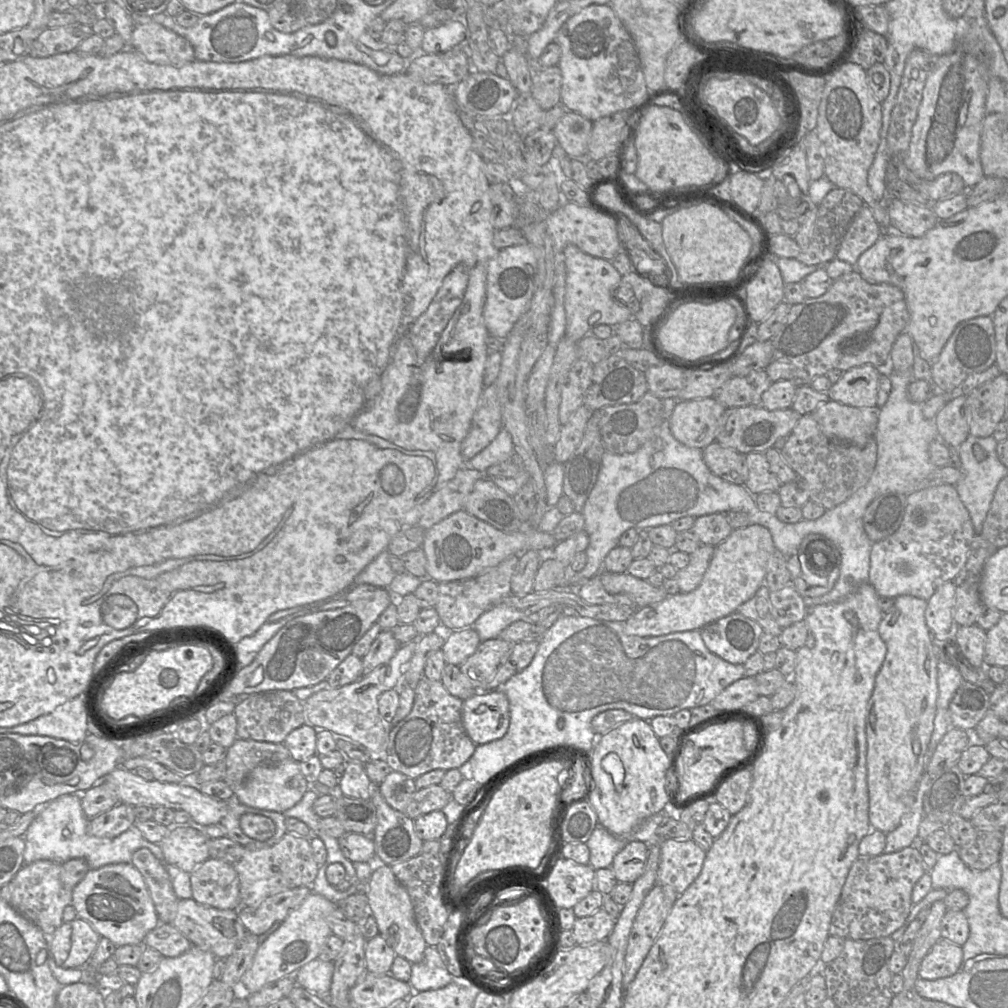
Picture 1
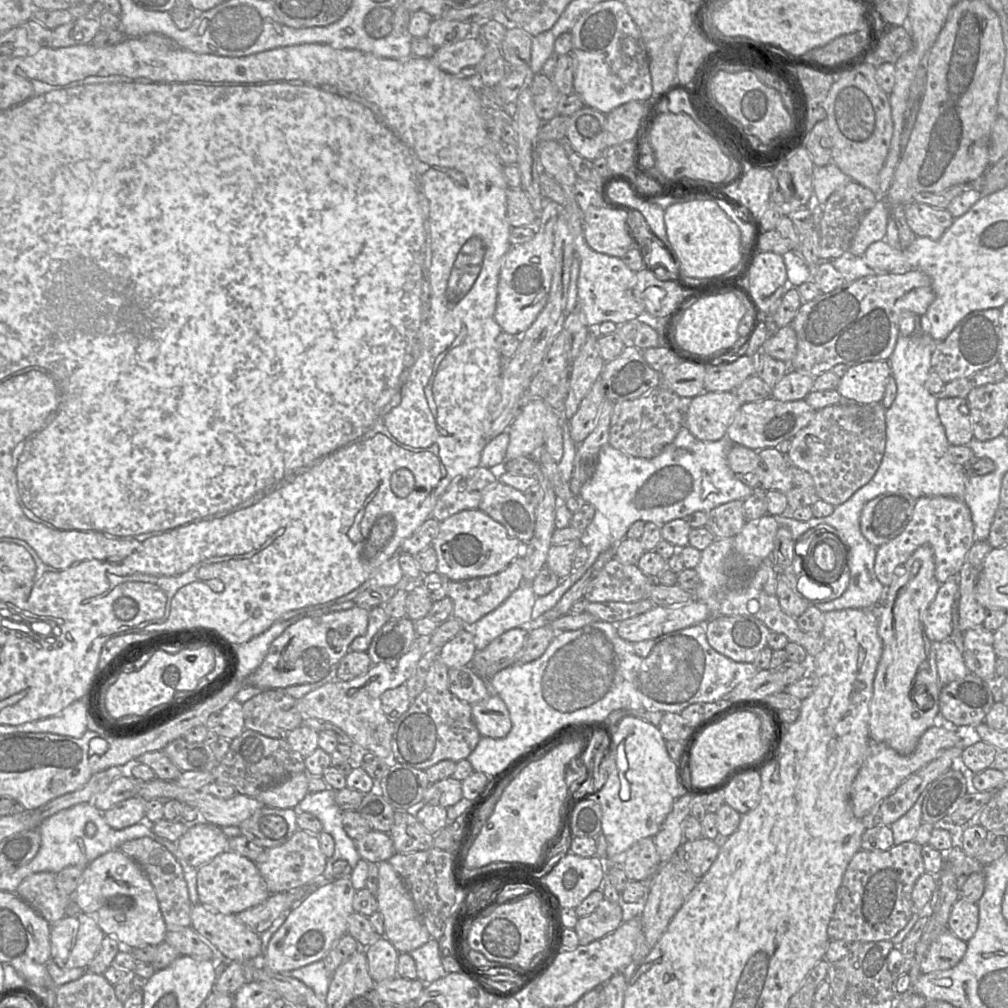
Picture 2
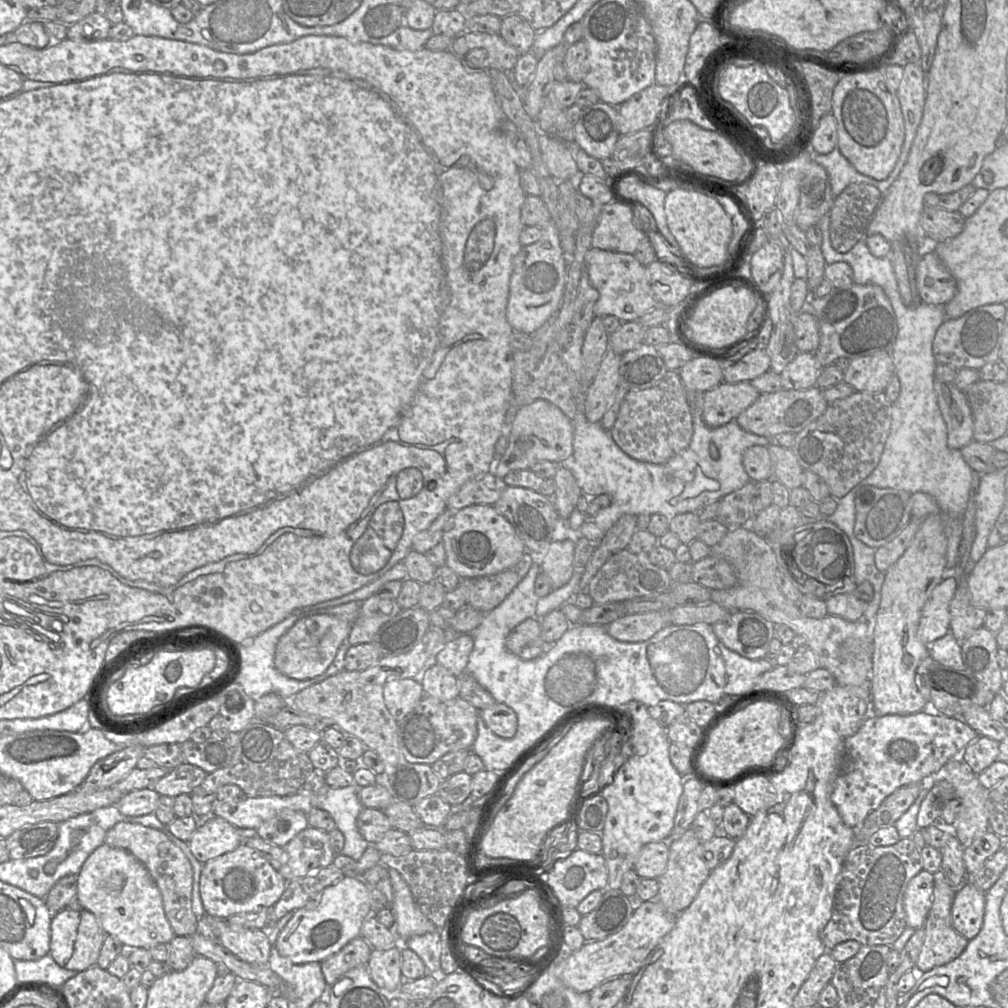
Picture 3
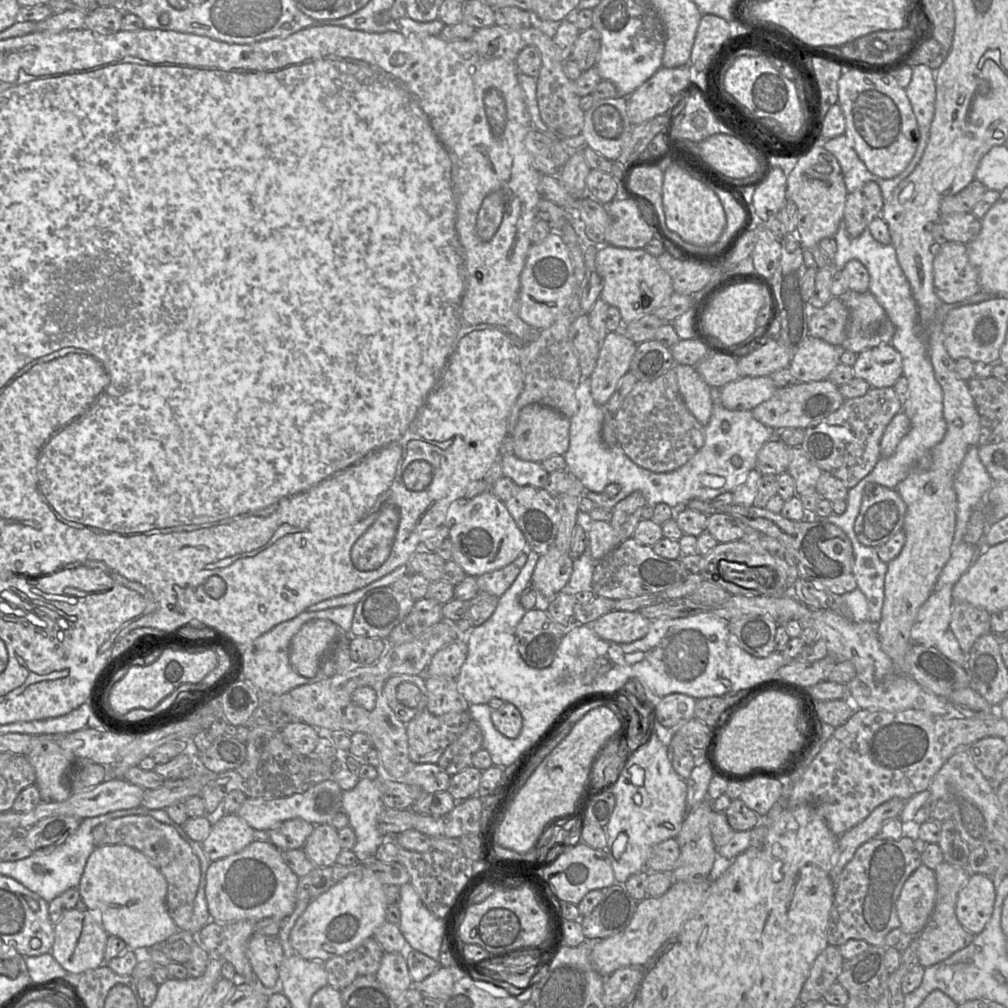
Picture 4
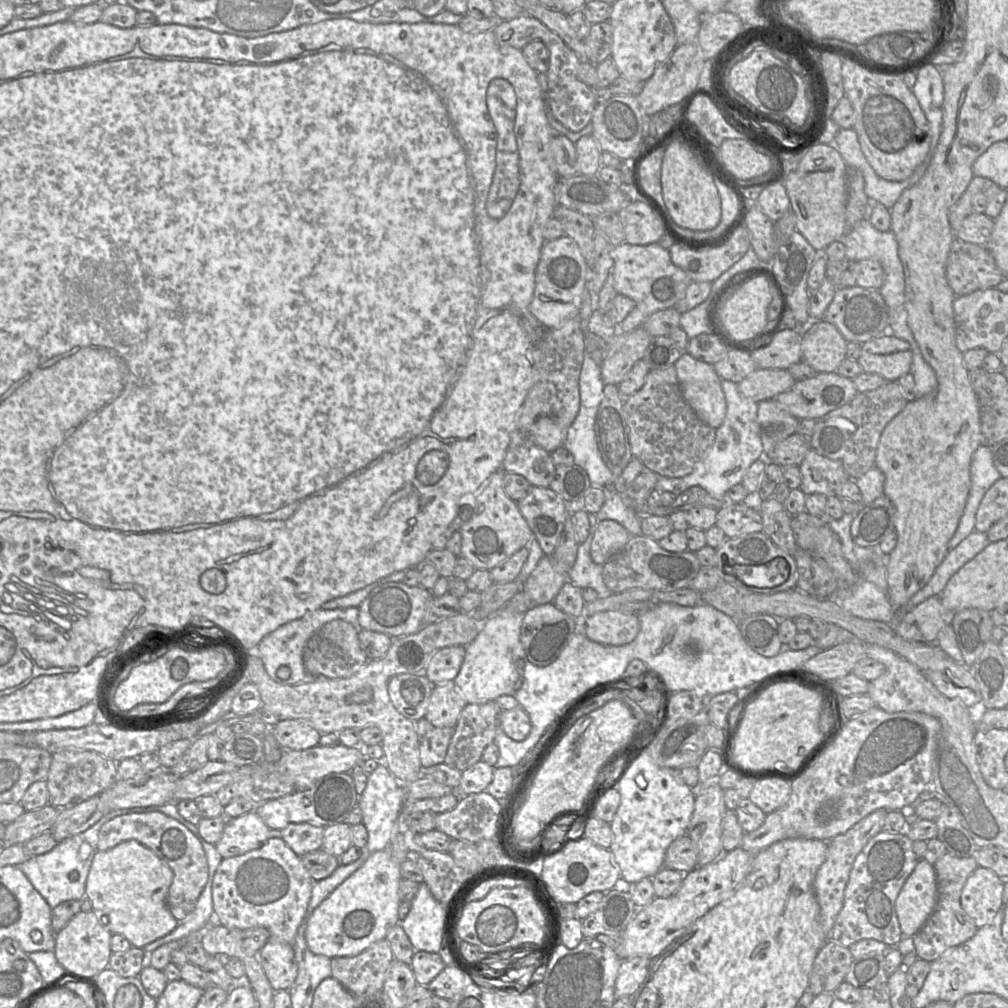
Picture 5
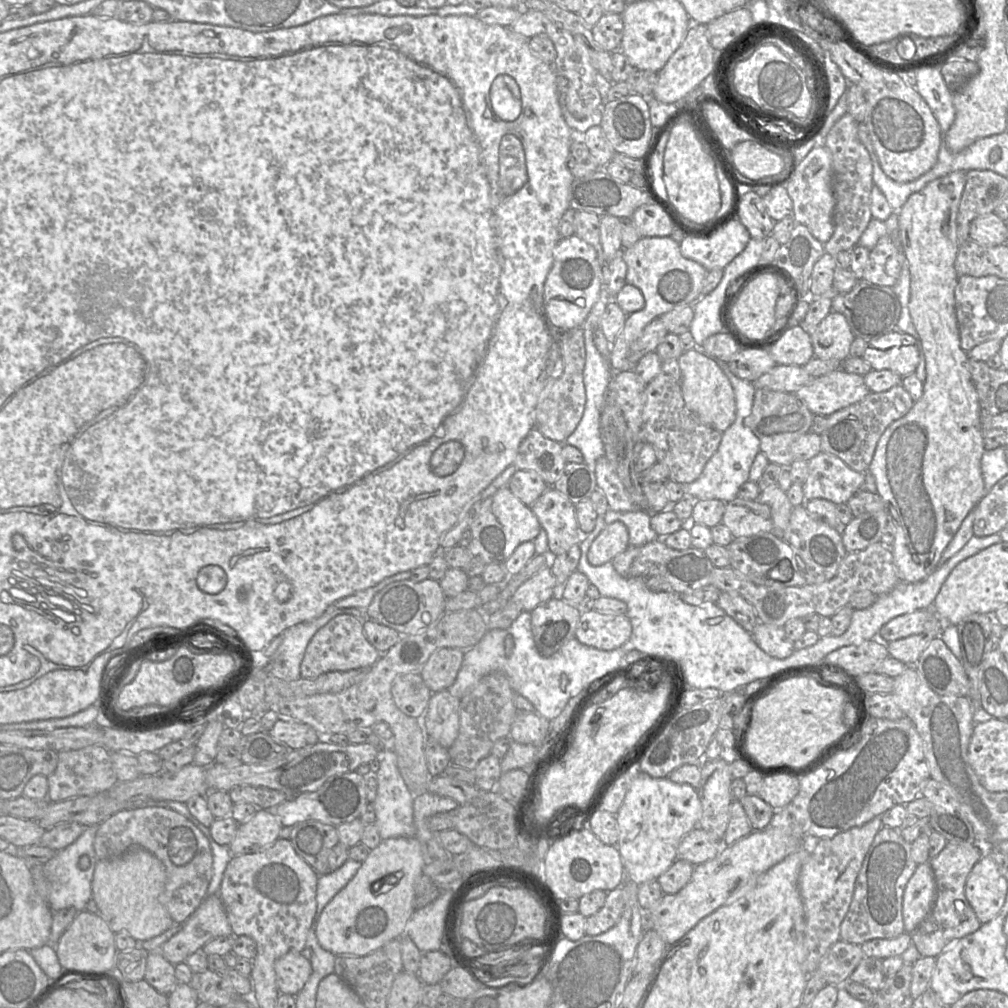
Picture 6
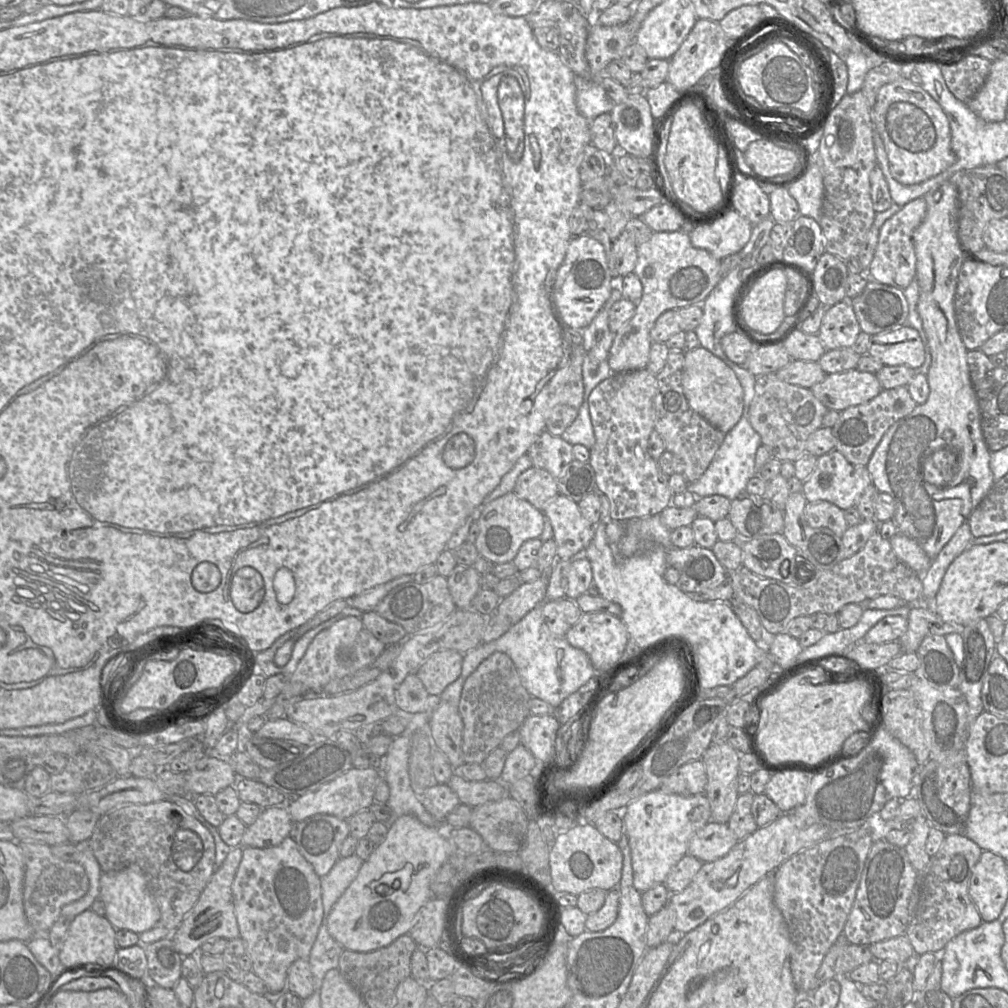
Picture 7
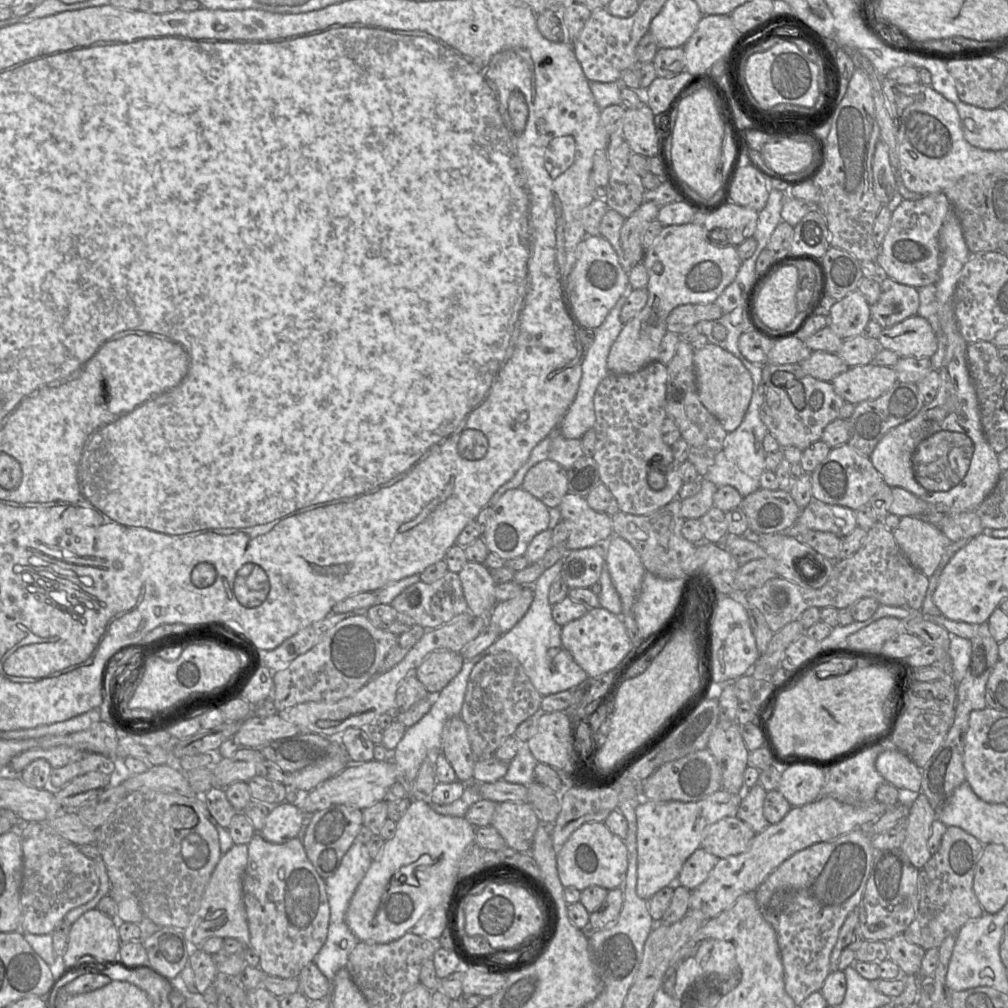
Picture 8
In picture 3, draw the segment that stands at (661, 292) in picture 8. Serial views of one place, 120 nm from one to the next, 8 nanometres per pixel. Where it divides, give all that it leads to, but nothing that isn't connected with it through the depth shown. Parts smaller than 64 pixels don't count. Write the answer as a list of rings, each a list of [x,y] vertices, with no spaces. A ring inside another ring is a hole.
[[[591,248],[585,255],[585,266],[590,283],[599,292],[593,309],[594,316],[612,315],[621,321],[633,321],[655,306],[660,307],[651,297],[647,266],[640,264],[633,254]]]

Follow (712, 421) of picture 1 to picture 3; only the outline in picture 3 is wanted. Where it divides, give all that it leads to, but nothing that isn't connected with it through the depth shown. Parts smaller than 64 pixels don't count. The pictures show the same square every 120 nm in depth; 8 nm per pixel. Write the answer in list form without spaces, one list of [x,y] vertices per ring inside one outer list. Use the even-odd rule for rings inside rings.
[[[722,382],[703,394],[703,421],[717,428],[736,420],[760,395],[751,382]]]

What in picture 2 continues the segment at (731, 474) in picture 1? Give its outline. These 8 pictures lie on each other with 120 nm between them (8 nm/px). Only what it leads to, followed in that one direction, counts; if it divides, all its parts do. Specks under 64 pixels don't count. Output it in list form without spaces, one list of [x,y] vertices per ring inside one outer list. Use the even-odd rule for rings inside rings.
[[[734,445],[728,453],[727,462],[737,479],[751,488],[760,485],[763,476],[763,462],[758,451],[742,445]]]

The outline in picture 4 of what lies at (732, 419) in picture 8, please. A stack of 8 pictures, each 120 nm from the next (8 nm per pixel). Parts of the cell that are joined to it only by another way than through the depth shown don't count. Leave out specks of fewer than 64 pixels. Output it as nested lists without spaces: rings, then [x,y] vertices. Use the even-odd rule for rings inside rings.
[[[675,364],[674,369],[678,389],[687,409],[703,426],[706,426],[713,407],[711,387],[694,366]]]

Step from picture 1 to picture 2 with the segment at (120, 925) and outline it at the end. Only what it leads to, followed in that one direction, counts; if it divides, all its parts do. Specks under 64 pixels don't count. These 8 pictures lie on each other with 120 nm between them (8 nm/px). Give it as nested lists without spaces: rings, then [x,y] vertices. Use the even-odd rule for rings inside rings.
[[[119,849],[89,863],[70,898],[97,922],[105,935],[115,938],[124,948],[157,946],[165,940],[167,926],[154,887],[141,867]]]

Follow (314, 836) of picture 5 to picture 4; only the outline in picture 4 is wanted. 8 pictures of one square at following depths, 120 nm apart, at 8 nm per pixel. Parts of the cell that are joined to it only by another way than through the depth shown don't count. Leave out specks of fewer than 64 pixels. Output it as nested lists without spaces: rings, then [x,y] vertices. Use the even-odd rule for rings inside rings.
[[[301,818],[290,819],[269,830],[270,842],[279,850],[300,849],[314,828]]]

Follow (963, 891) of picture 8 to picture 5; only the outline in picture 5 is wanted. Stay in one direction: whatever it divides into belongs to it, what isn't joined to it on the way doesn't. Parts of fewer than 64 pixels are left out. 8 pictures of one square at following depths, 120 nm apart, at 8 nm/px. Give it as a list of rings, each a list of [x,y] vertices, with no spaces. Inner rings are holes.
[[[945,853],[934,864],[938,883],[938,899],[936,907],[927,919],[923,927],[913,937],[915,954],[918,959],[933,962],[946,950],[958,946],[971,937],[977,931],[977,927],[961,906],[962,889],[971,875],[978,867],[974,857],[958,858]]]

